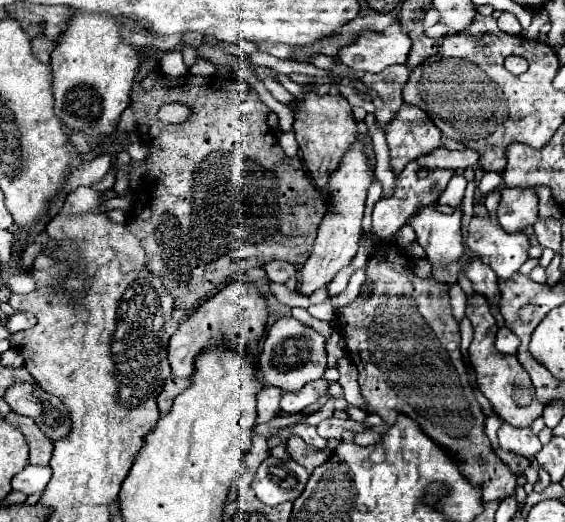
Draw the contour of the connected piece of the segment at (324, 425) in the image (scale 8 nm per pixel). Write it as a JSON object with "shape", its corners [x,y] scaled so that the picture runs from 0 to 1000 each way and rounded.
{"shape":[[[582,799],[582,803],[572,803],[565,814],[561,814],[561,830],[575,841],[604,841],[604,830],[611,822],[625,822],[628,826],[628,814],[625,807],[604,807],[596,799]]]}

